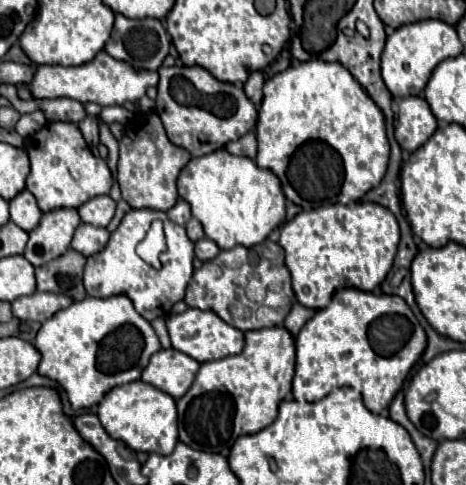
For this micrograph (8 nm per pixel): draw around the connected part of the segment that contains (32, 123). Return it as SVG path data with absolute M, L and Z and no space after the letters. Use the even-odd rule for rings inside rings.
M32 112L32 114L22 114L22 118L16 124L16 132L24 138L32 136L38 130L43 128L47 123L46 118L42 112Z

